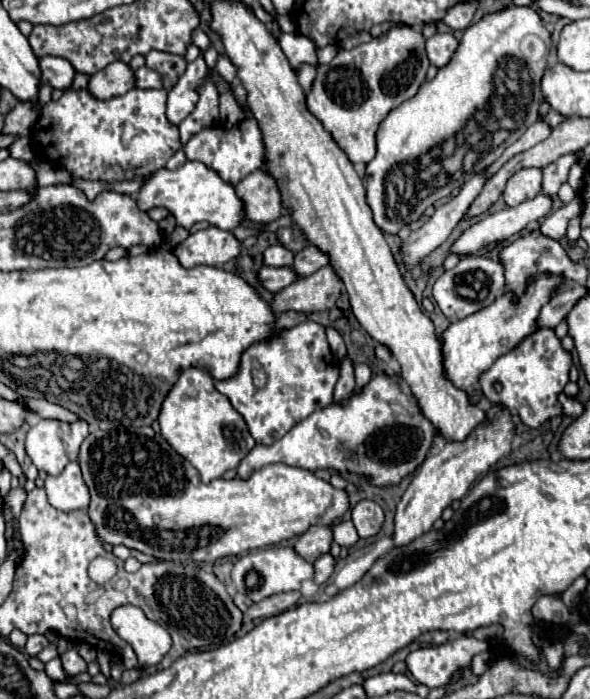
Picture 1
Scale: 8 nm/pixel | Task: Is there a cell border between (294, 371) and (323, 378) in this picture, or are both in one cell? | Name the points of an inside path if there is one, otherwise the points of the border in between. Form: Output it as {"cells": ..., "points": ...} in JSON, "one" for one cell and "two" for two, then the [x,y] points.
{"cells":"one","points":[[292,381]]}

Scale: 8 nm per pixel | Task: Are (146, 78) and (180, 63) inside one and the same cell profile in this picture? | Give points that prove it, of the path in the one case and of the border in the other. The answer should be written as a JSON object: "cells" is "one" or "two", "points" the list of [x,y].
{"cells":"two","points":[[146,64],[147,67],[155,69],[155,71],[161,73],[163,88]]}

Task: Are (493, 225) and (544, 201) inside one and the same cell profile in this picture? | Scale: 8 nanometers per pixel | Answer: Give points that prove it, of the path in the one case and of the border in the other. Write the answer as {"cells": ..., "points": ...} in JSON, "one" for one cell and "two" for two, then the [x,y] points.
{"cells":"one","points":[[505,226]]}

